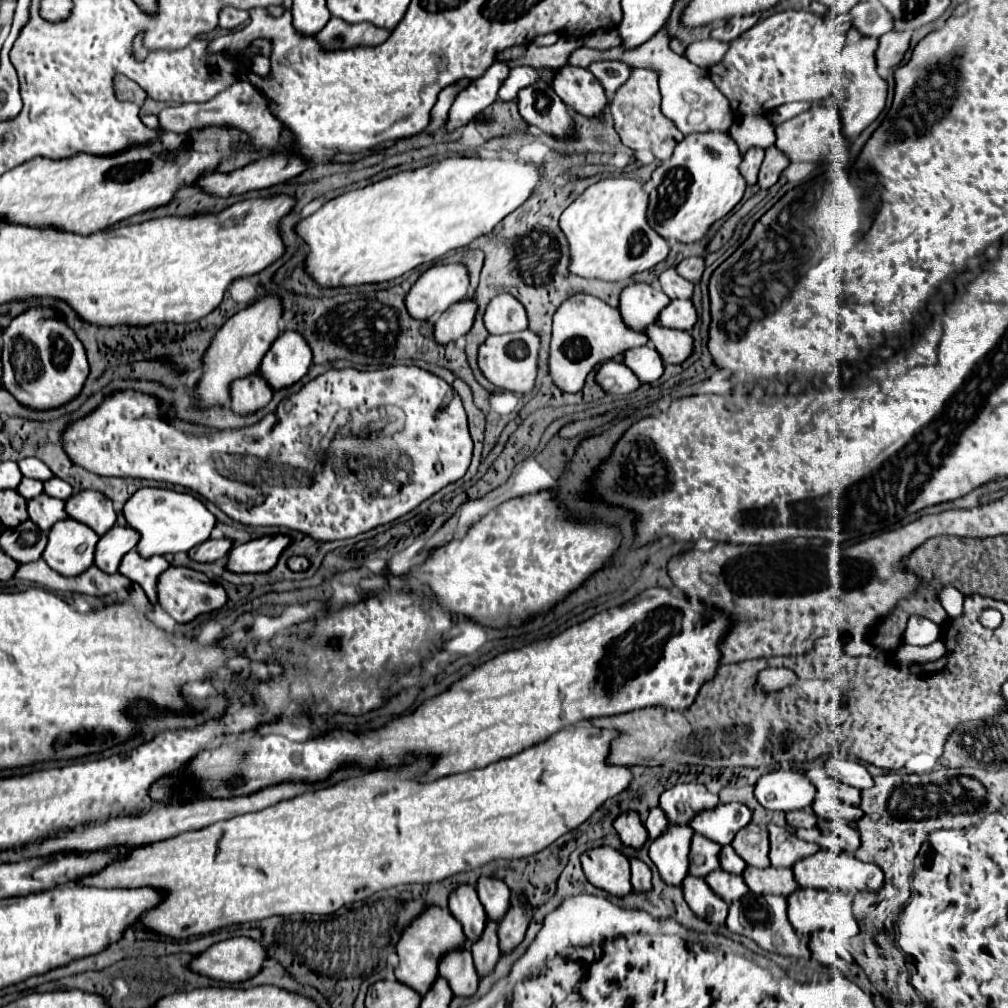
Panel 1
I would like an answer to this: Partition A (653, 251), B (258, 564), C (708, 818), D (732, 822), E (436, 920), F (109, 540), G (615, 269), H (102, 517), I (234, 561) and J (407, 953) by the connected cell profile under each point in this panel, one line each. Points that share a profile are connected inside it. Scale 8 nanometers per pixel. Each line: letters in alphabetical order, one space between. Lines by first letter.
A G
B I
C D
E J
F
H

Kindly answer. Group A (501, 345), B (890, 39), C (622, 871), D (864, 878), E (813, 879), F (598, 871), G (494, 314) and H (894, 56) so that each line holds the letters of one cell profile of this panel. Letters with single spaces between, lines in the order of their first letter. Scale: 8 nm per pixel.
A
B H
C F
D E
G

